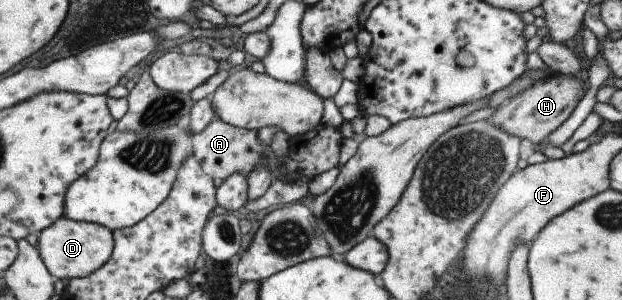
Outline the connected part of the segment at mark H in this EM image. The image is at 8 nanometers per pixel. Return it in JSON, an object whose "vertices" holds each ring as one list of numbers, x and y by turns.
{"vertices":[[570,75,568,80,566,78,564,80,540,79,494,108,494,112,486,118,486,122,490,122,492,126,500,128,510,136,516,136,518,140,528,140,533,145,539,144,570,116,582,96,584,94,582,94,580,79,573,75]]}

